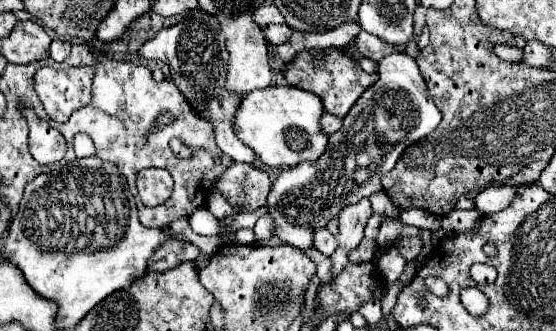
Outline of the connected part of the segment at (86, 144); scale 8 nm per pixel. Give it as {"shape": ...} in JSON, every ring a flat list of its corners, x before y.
{"shape":[[77,133,77,135,75,135,75,139,73,139,73,149,75,149,75,155,77,155,79,159,95,155,93,141,91,141,85,133]]}

